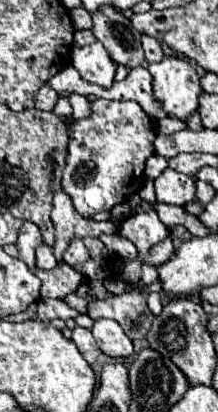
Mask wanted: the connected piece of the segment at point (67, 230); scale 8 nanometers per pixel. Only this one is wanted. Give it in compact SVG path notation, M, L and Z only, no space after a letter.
M58 191L54 195L54 209L50 215L54 229L56 229L56 243L54 243L54 257L58 261L58 265L62 263L62 255L68 247L68 243L76 237L100 237L102 233L112 235L116 231L116 223L118 221L90 221L90 219L82 219L82 215L78 215L70 203L70 197L64 191Z

